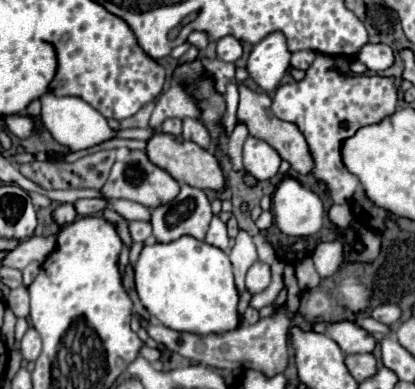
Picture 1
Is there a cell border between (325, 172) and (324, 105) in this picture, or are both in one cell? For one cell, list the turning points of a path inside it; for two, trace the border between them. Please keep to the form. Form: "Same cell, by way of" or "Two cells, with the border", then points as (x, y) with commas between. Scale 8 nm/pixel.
Same cell, by way of (316, 143)

